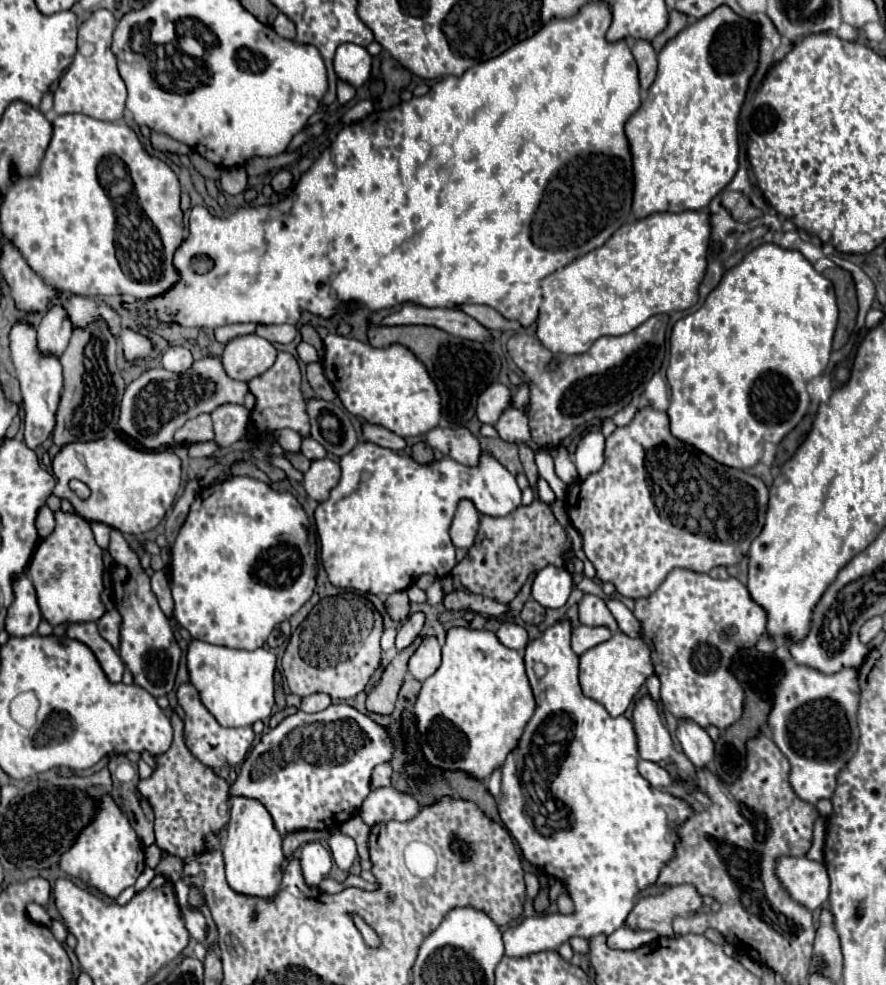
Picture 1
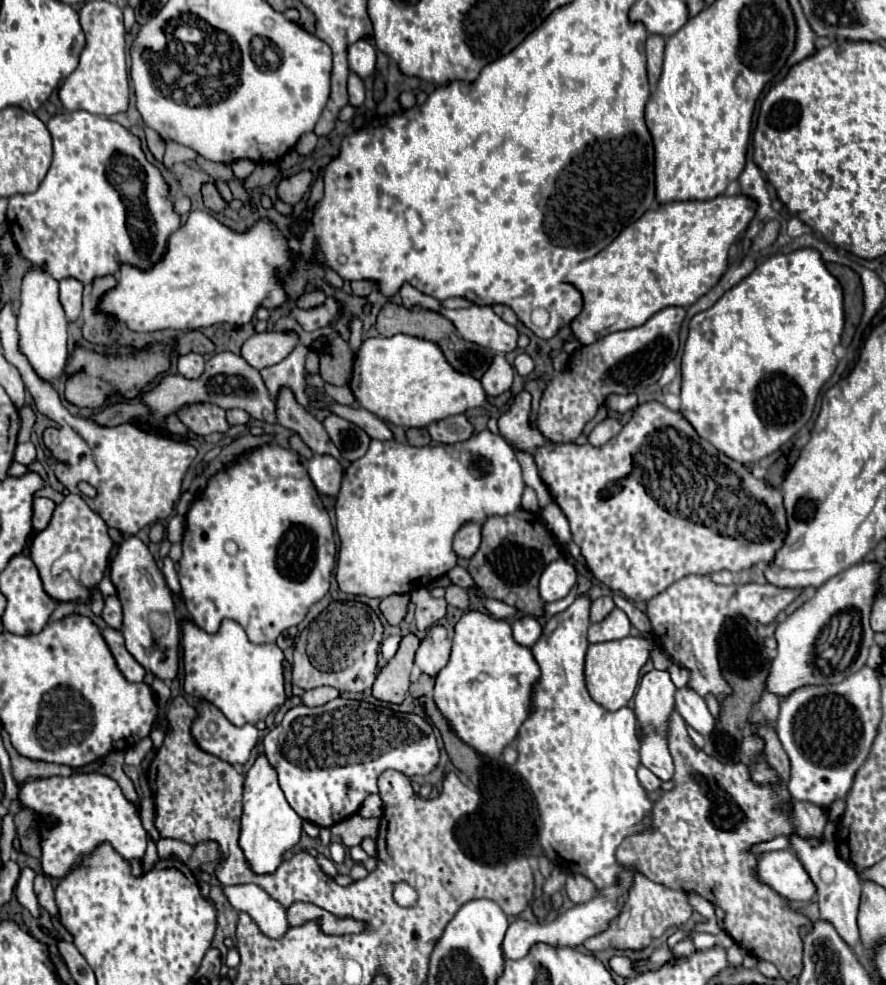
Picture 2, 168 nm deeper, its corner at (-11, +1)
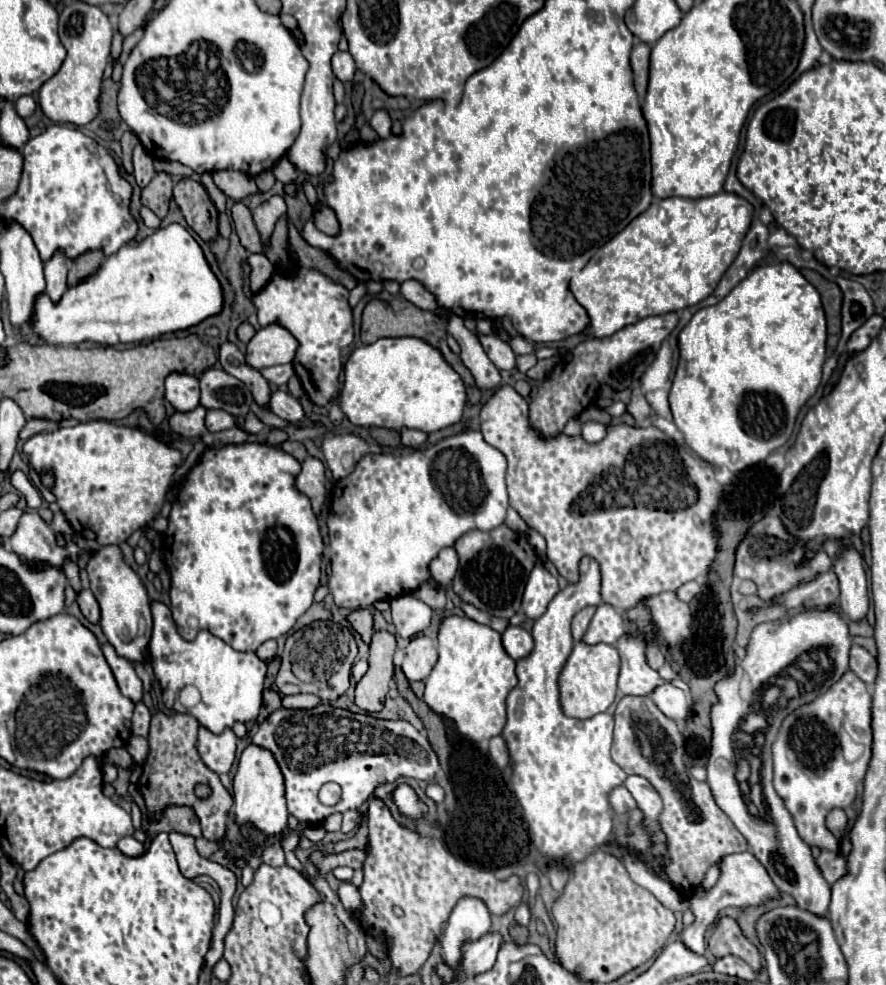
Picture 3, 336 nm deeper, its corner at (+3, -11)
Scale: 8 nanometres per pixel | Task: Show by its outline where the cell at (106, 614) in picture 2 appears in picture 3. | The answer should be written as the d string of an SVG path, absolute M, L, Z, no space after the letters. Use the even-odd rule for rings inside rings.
M83 590L83 592L77 596L77 604L79 604L83 616L85 616L91 624L99 624L99 620L101 620L101 610L99 610L99 602L95 600L95 596L93 596L91 590Z

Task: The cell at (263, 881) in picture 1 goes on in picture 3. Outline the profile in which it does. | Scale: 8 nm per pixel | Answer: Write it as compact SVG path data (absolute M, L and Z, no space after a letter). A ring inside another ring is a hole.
M255 744L247 746L241 754L235 778L233 778L233 812L237 826L253 826L265 838L281 836L287 828L287 806L285 806L285 786L281 770L273 760L271 752L257 748Z

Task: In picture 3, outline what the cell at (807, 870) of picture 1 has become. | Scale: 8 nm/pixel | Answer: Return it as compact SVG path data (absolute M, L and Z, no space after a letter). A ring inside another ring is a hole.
M751 852L729 854L721 860L719 882L705 896L695 896L695 898L689 900L689 908L695 914L695 922L681 932L681 940L691 952L705 954L707 946L705 946L705 938L701 938L701 936L705 936L707 928L713 924L717 912L721 912L723 908L729 908L729 906L741 906L741 908L761 906L765 900L779 900L779 898L781 898L781 890L773 884L765 866Z

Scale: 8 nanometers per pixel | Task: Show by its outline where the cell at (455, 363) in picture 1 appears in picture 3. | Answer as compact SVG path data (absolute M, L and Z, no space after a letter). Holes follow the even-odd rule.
M375 298L375 300L371 300L371 302L365 306L365 310L363 310L363 322L361 322L361 340L363 340L363 344L373 344L373 342L379 340L379 338L401 338L401 336L421 338L421 340L425 340L427 344L431 344L433 348L437 348L437 350L445 356L445 360L451 364L451 368L463 378L465 386L473 390L473 376L471 376L471 372L463 366L461 358L451 352L451 348L449 348L447 342L445 342L445 338L447 338L445 334L447 334L445 324L443 324L433 312L419 310L419 308L413 306L413 304L405 304L403 308L393 308L393 306L389 306L387 302Z

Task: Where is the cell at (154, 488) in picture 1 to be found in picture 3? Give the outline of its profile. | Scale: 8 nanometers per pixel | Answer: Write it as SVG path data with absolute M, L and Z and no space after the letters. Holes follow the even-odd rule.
M103 420L83 422L73 428L59 428L49 434L37 434L25 442L23 452L37 472L51 470L55 474L55 486L51 492L57 496L57 504L75 534L97 540L101 546L125 542L135 530L145 528L161 512L171 478L183 462L179 450L165 446L139 428L113 426Z

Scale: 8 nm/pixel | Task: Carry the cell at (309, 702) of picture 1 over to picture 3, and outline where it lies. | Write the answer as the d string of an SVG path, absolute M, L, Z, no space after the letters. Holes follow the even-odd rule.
M295 694L295 696L283 696L283 708L293 708L293 710L309 710L321 704L319 696L313 694Z

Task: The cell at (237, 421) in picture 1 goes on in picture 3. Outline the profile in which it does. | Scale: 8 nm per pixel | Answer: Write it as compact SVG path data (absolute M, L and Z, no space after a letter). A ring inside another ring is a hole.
M213 410L213 412L207 412L205 424L207 424L209 432L229 430L235 426L235 416L229 416L227 412L221 412L221 410Z

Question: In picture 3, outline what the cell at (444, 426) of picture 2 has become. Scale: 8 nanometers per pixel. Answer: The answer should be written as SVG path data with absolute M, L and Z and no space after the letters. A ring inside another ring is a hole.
M403 428L401 430L401 442L403 446L423 446L427 440L427 432L421 432L421 430L407 430Z

